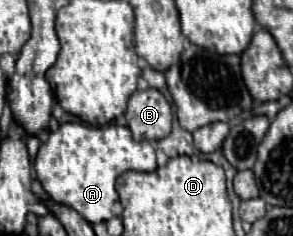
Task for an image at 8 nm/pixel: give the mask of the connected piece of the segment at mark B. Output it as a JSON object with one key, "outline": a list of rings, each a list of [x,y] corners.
{"outline":[[[147,88],[145,92],[133,92],[125,118],[135,140],[155,142],[169,136],[173,112],[159,90]]]}

